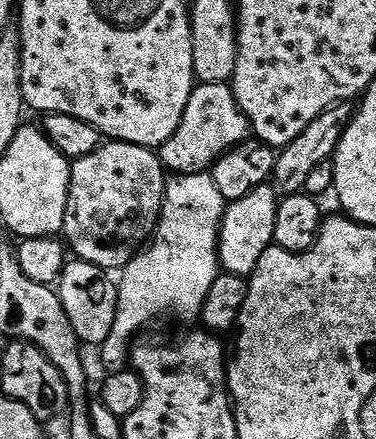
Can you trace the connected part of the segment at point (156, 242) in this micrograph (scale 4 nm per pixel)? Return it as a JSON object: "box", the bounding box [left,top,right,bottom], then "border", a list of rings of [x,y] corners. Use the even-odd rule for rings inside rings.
{"box":[99,173,226,368],"border":[[[212,173],[173,174],[166,181],[161,218],[157,222],[151,245],[138,252],[119,271],[116,279],[115,324],[111,328],[111,336],[107,336],[107,340],[99,347],[101,358],[109,368],[126,365],[135,342],[133,334],[151,325],[160,314],[200,319],[207,292],[211,292],[211,284],[215,284],[221,270],[217,249],[226,205],[225,197],[219,188],[215,188]]]}

